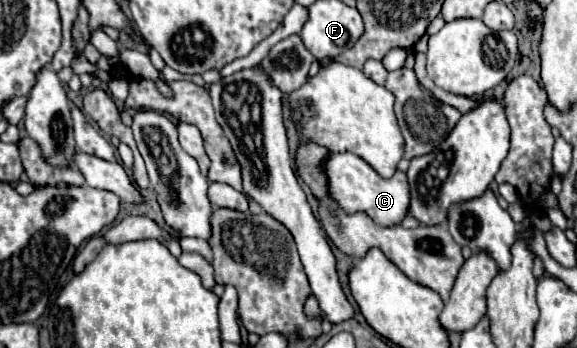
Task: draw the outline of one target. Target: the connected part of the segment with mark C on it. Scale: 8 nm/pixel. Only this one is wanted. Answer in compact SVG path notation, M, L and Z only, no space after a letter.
M328 153L328 157L322 163L324 175L328 179L328 197L338 203L338 207L352 215L352 213L366 213L374 223L382 227L398 225L404 215L408 213L408 203L410 203L410 191L408 191L408 181L406 173L396 171L394 177L384 179L380 177L364 159L360 159L354 153Z

